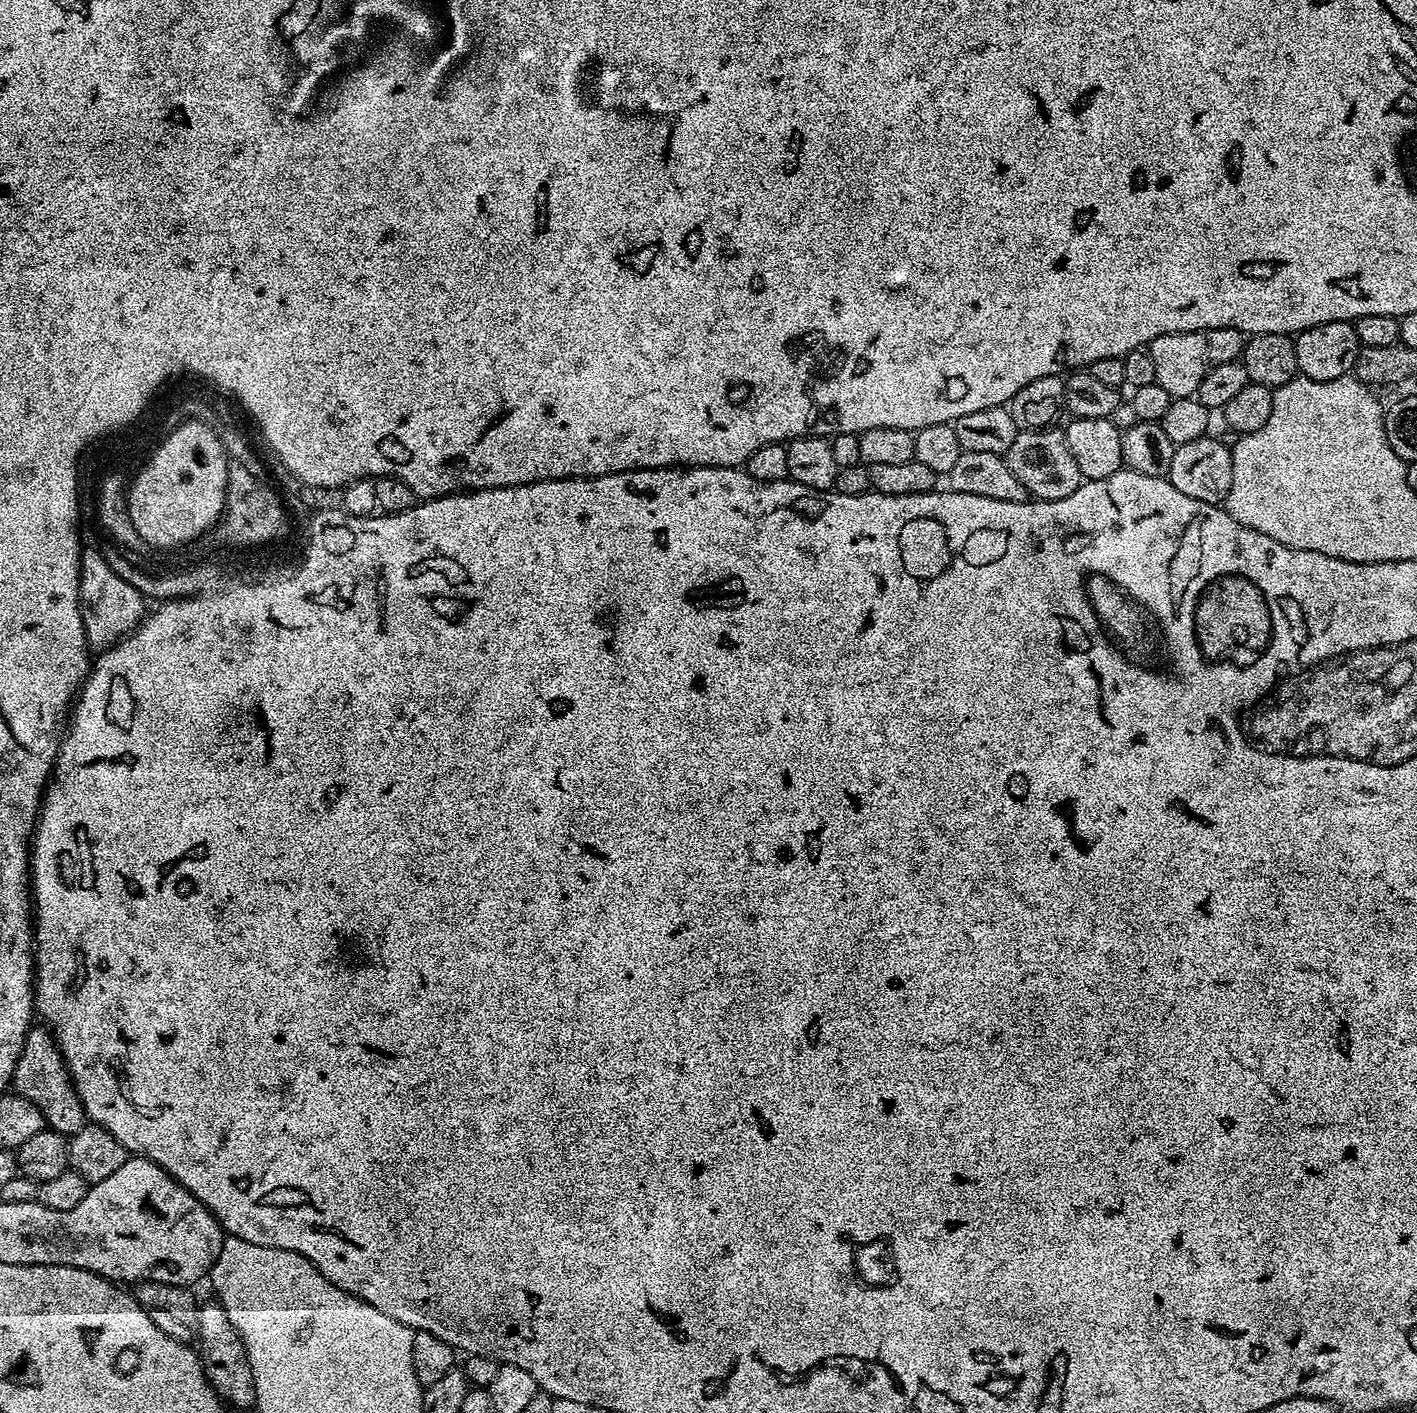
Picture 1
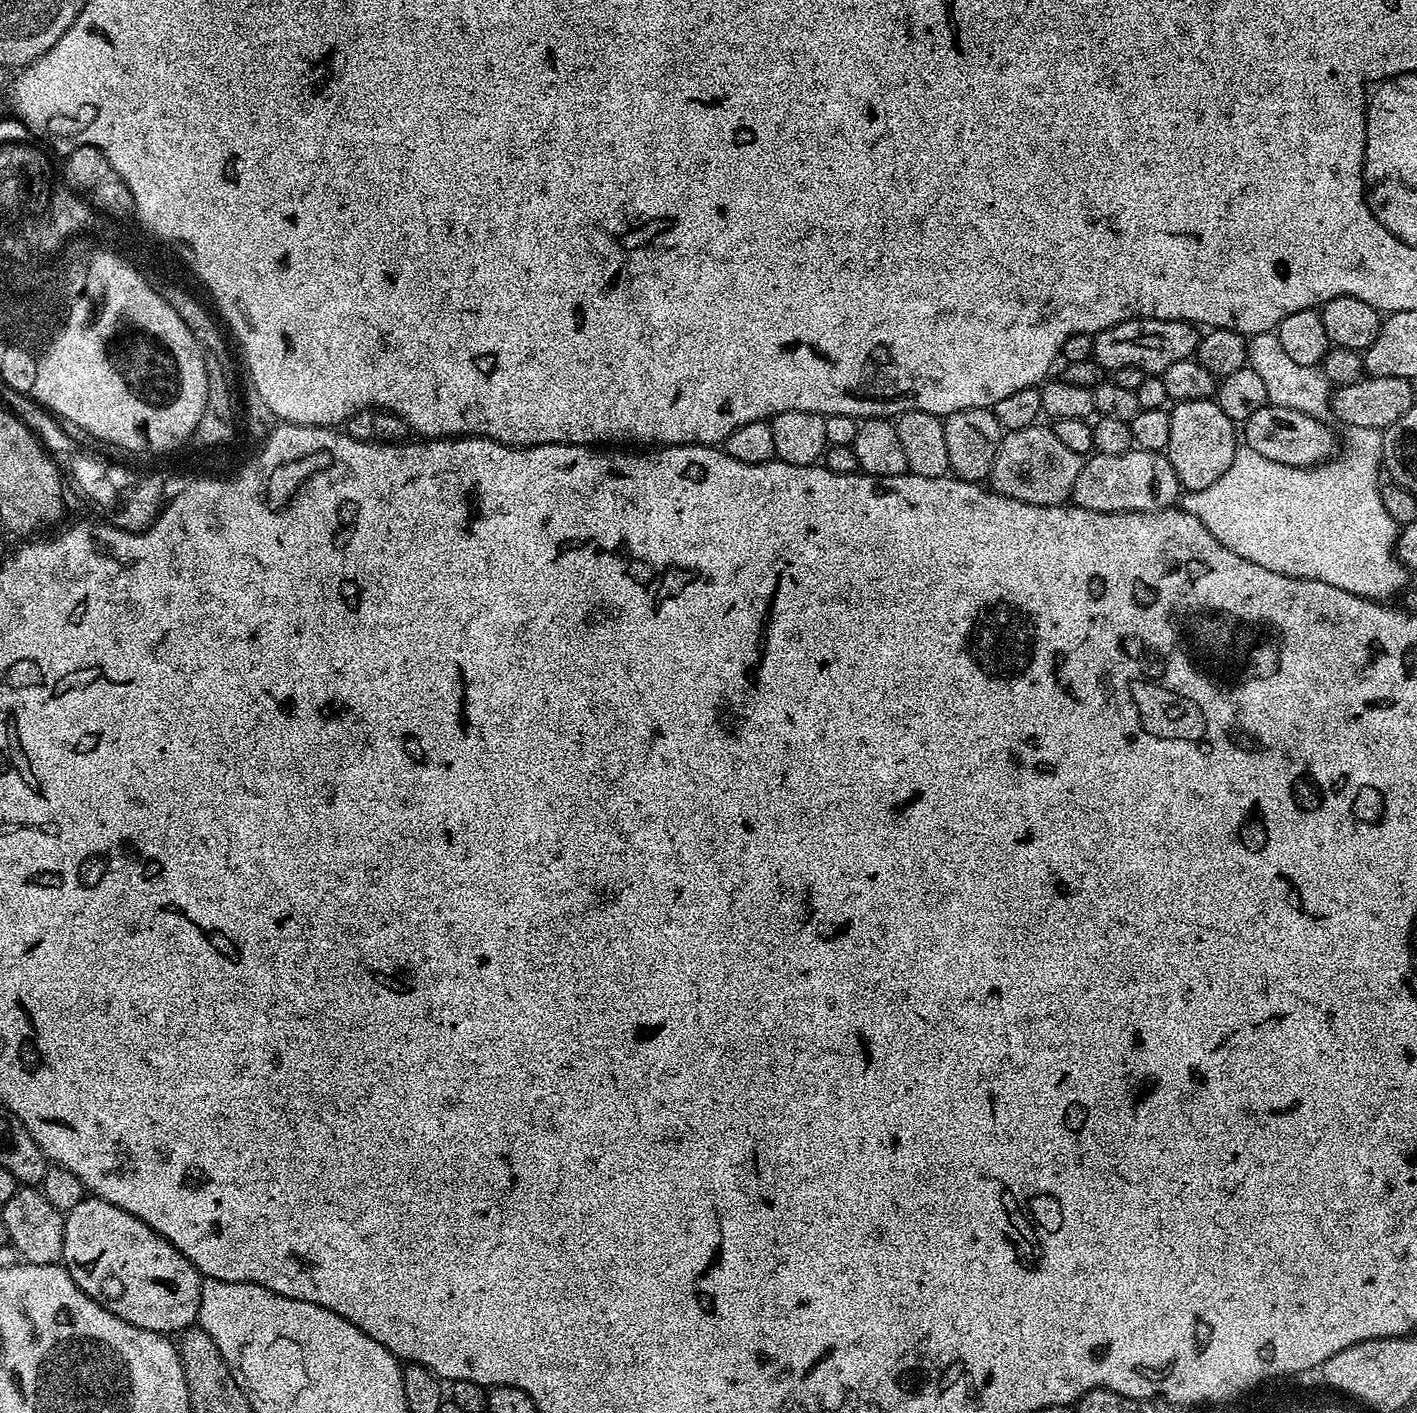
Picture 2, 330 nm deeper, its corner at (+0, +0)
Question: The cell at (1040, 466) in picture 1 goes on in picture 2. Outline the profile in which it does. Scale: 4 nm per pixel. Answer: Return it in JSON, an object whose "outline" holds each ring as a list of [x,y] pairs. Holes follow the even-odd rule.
{"outline":[[[1040,427],[1004,433],[994,458],[990,477],[991,491],[1034,506],[1049,508],[1055,504],[1068,504],[1085,457],[1074,454],[1074,450],[1069,450],[1059,438],[1054,438],[1051,427]]]}

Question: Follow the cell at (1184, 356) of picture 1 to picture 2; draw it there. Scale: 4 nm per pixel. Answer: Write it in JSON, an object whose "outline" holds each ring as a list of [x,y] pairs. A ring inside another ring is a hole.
{"outline":[[[1127,320],[1095,333],[1092,359],[1105,370],[1138,366],[1146,374],[1159,374],[1173,362],[1193,359],[1200,337],[1201,333],[1187,320]]]}

